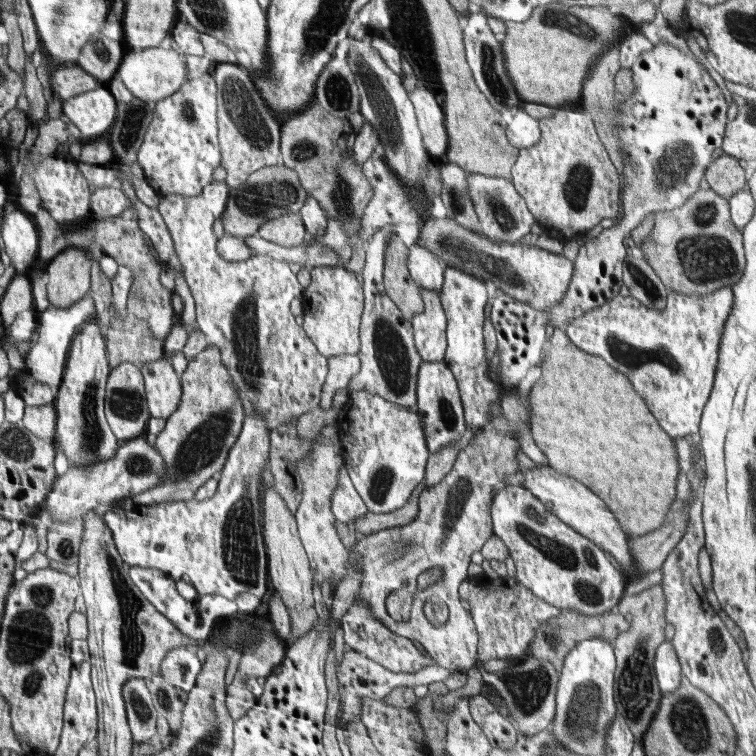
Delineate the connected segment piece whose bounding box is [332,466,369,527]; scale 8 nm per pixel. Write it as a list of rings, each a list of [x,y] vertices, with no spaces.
[[[345,466],[340,468],[340,476],[338,476],[338,484],[336,485],[338,488],[332,494],[332,513],[337,520],[352,527],[362,514],[369,512],[369,507],[365,505],[364,499],[357,493]]]

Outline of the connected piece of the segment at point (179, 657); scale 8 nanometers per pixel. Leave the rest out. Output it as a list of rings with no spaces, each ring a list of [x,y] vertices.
[[[174,647],[166,653],[159,675],[166,682],[170,682],[188,693],[194,688],[202,667],[203,664],[198,659],[195,649]]]

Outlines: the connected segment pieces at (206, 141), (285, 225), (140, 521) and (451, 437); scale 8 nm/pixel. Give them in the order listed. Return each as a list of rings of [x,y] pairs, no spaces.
[[[210,71],[189,79],[170,97],[155,102],[153,118],[148,125],[143,143],[140,145],[137,163],[145,174],[145,181],[158,192],[159,196],[178,194],[180,196],[198,196],[206,185],[216,181],[214,170],[222,162],[220,122],[216,122],[216,98],[218,90],[210,76]]]
[[[290,213],[260,225],[257,231],[267,241],[283,247],[295,247],[305,242],[306,228],[302,217]]]
[[[252,407],[252,415],[246,415],[244,426],[237,443],[229,450],[228,460],[224,468],[217,475],[218,486],[212,498],[206,500],[188,499],[187,501],[164,501],[120,513],[105,510],[106,525],[113,531],[114,545],[121,553],[121,557],[130,567],[150,567],[165,571],[171,578],[178,581],[188,578],[194,586],[198,596],[218,594],[236,600],[242,593],[249,592],[262,599],[266,594],[268,574],[266,574],[266,552],[262,542],[262,499],[264,492],[262,472],[268,466],[270,458],[271,430],[265,415],[258,413]]]
[[[424,362],[417,379],[417,406],[425,423],[425,438],[429,454],[440,452],[442,447],[464,438],[464,414],[458,379],[444,362]]]

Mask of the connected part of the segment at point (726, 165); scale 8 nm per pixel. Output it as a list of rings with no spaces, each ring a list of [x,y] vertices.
[[[719,155],[712,166],[706,170],[706,180],[710,188],[722,198],[730,198],[738,190],[746,188],[746,174],[737,158],[728,155]]]

